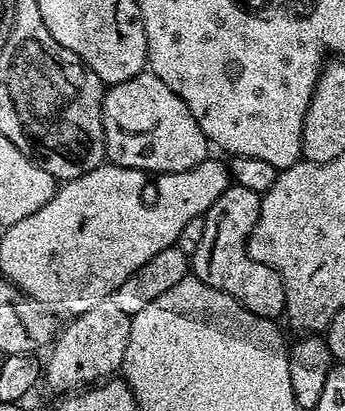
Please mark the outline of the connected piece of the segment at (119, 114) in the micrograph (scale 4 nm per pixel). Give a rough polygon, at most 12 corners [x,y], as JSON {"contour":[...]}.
{"contour":[[155,73],[109,86],[109,164],[157,175],[207,160],[204,131]]}

